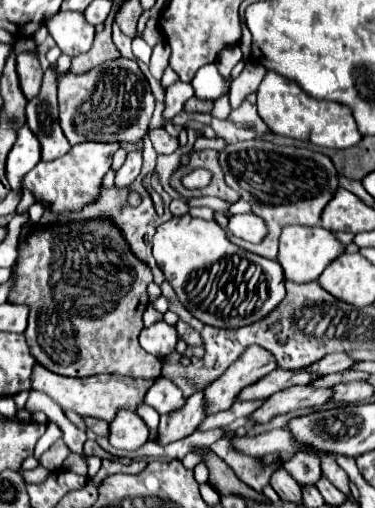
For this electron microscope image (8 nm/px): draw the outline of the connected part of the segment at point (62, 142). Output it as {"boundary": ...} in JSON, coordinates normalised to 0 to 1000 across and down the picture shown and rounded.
{"boundary":[[[152,122],[115,142],[109,177],[93,193],[72,197],[72,248],[109,283],[109,315],[136,319],[184,299],[189,283],[168,268],[157,248],[157,205],[152,205],[152,161],[157,150],[184,142],[189,122]]]}

